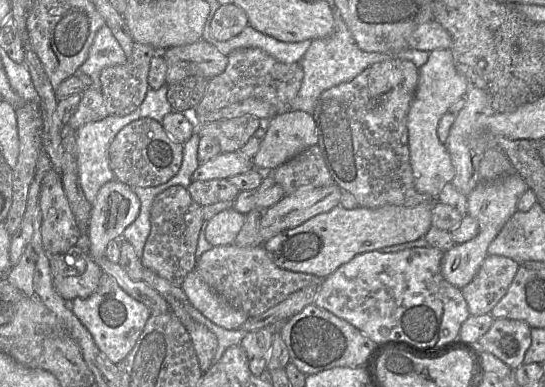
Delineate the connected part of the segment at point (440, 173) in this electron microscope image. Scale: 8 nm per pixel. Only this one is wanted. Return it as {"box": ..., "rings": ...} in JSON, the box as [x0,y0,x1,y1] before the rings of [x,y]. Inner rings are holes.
{"box":[407,50,469,201],"rings":[[[450,50],[431,51],[427,62],[418,70],[418,83],[407,117],[408,147],[415,188],[432,201],[438,201],[441,190],[455,175],[450,155],[438,139],[438,123],[455,101],[464,98],[469,87],[468,80],[457,70]]]}

